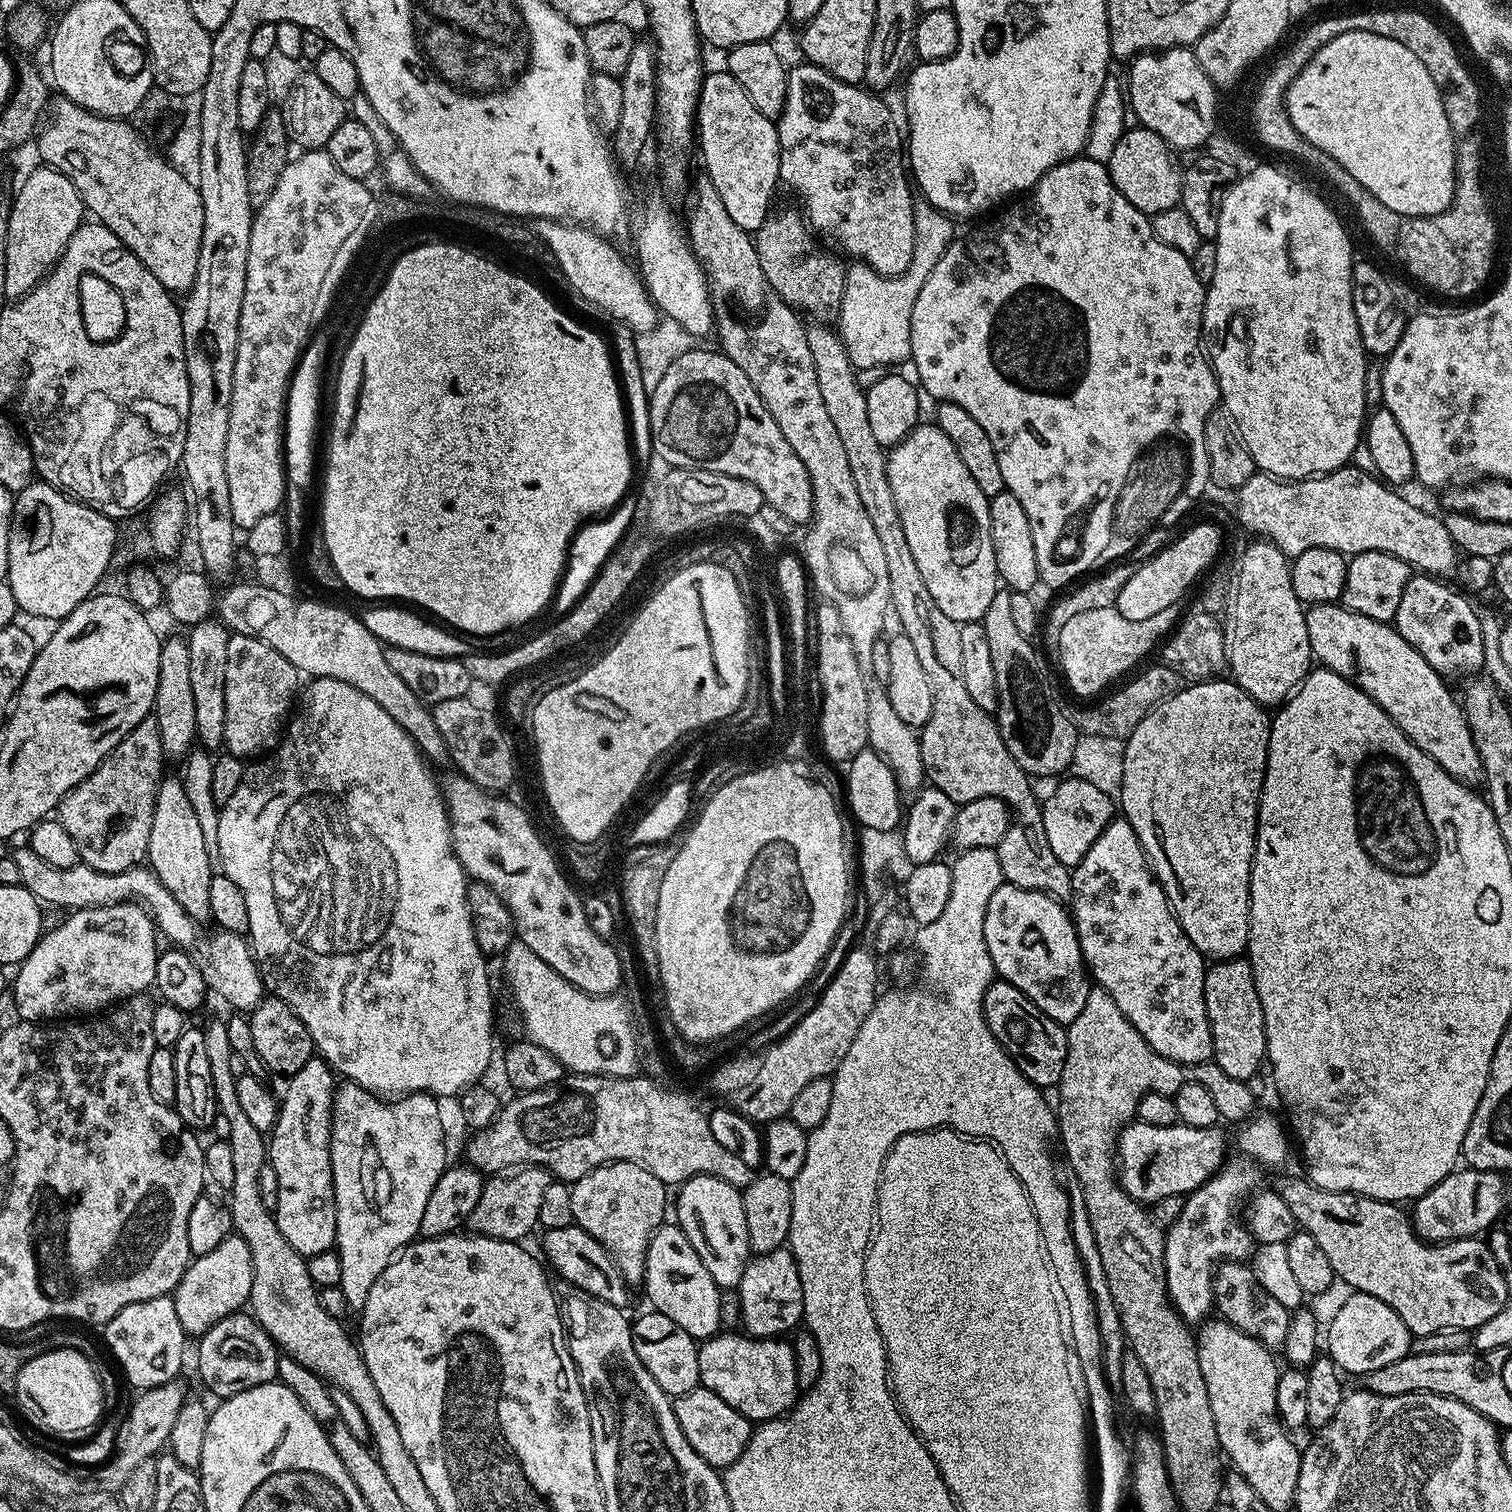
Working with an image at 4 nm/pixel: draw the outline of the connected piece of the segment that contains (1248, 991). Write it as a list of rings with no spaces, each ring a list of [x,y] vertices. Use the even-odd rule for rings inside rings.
[[[1247,959],[1209,963],[1204,974],[1204,1001],[1208,1021],[1212,1023],[1212,1060],[1223,1072],[1230,1074],[1230,1078],[1248,1081],[1261,1071],[1260,1063],[1265,1063],[1268,1043],[1262,1002]]]

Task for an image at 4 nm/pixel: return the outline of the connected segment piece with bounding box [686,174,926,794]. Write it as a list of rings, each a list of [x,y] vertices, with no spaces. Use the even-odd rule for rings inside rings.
[[[700,174],[700,177],[691,181],[688,192],[688,224],[686,220],[686,235],[688,243],[692,245],[700,264],[704,268],[704,274],[708,278],[708,295],[712,302],[712,310],[714,313],[714,336],[720,339],[718,344],[719,351],[725,352],[736,365],[746,374],[746,378],[750,378],[750,382],[754,382],[754,390],[758,390],[758,394],[762,398],[762,402],[766,406],[766,410],[770,410],[770,414],[774,418],[774,422],[778,422],[778,430],[782,430],[786,442],[790,442],[790,450],[794,450],[794,454],[798,454],[798,458],[802,458],[802,466],[806,466],[806,470],[810,474],[810,482],[812,483],[812,514],[808,532],[808,568],[812,571],[812,576],[821,584],[820,592],[825,601],[833,604],[838,610],[838,614],[842,614],[842,626],[848,632],[850,642],[854,646],[854,658],[858,658],[858,671],[861,676],[861,685],[866,693],[866,726],[869,747],[878,753],[883,760],[890,766],[895,775],[896,784],[899,785],[901,791],[906,794],[917,791],[926,780],[924,767],[921,760],[921,746],[917,733],[909,727],[908,724],[898,718],[898,714],[894,711],[894,706],[889,700],[888,690],[885,684],[878,681],[875,677],[874,666],[871,664],[874,655],[874,641],[876,636],[884,628],[884,619],[890,616],[890,577],[886,571],[886,553],[882,551],[882,542],[878,539],[878,533],[874,531],[874,526],[870,522],[870,517],[866,515],[866,510],[862,506],[861,500],[858,499],[858,489],[854,486],[854,477],[850,474],[850,462],[846,458],[846,449],[842,447],[842,441],[838,439],[838,433],[834,426],[830,413],[826,410],[826,405],[822,403],[822,393],[818,390],[818,374],[814,374],[814,358],[810,354],[810,346],[806,342],[806,324],[802,319],[801,313],[797,312],[787,302],[779,296],[770,286],[770,282],[766,282],[766,274],[762,274],[762,262],[758,262],[758,250],[756,249],[755,239],[747,232],[742,230],[742,226],[738,226],[738,222],[734,222],[734,218],[730,218],[730,213],[726,210],[726,205],[722,203],[722,198],[718,194],[718,190],[714,187],[714,182],[706,174]]]

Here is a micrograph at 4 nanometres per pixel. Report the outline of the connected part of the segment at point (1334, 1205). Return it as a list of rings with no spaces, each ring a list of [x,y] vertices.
[[[1307,1178],[1301,1180],[1288,1180],[1284,1185],[1278,1188],[1280,1197],[1286,1202],[1286,1206],[1290,1206],[1290,1210],[1294,1214],[1297,1225],[1303,1231],[1308,1232],[1318,1242],[1318,1246],[1322,1246],[1323,1252],[1326,1253],[1326,1258],[1330,1258],[1330,1266],[1335,1270],[1337,1277],[1342,1281],[1345,1280],[1349,1284],[1350,1289],[1357,1293],[1364,1293],[1372,1295],[1374,1298],[1381,1299],[1382,1302],[1390,1306],[1390,1308],[1397,1312],[1398,1316],[1402,1318],[1406,1326],[1409,1328],[1413,1337],[1422,1335],[1430,1335],[1435,1332],[1452,1332],[1454,1330],[1475,1330],[1478,1325],[1484,1325],[1498,1314],[1500,1309],[1504,1308],[1509,1301],[1507,1294],[1507,1286],[1503,1274],[1498,1264],[1495,1262],[1494,1254],[1490,1251],[1487,1243],[1480,1238],[1462,1238],[1458,1240],[1450,1240],[1443,1243],[1429,1243],[1420,1237],[1413,1228],[1409,1213],[1403,1212],[1401,1205],[1396,1202],[1389,1202],[1386,1200],[1375,1200],[1369,1196],[1359,1196],[1353,1192],[1331,1192],[1330,1190],[1322,1190],[1313,1184]]]

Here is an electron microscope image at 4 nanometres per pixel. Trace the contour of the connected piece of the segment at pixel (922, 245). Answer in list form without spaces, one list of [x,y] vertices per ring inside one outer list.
[[[927,202],[917,203],[914,214],[916,245],[910,266],[901,276],[879,276],[869,264],[859,262],[845,271],[838,335],[853,368],[895,366],[911,357],[910,318],[914,314],[914,302],[918,290],[922,290],[926,278],[930,278],[930,270],[938,266],[938,258],[942,258],[954,239],[952,224],[953,217],[944,215]]]

